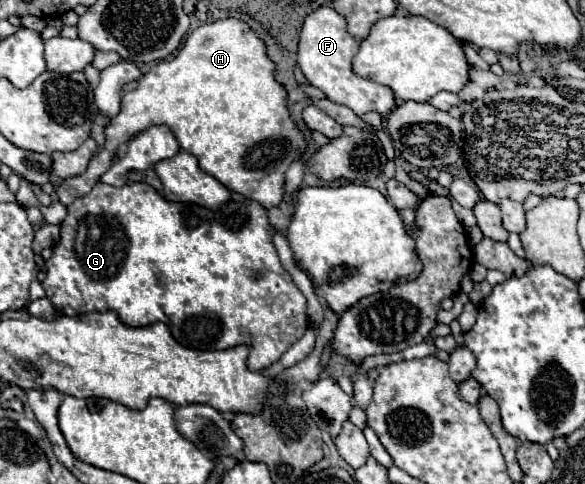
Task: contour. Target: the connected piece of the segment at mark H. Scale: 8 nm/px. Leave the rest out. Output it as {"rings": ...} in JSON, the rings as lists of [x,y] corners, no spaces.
{"rings":[[[235,17],[205,23],[197,27],[177,51],[175,57],[167,61],[159,61],[151,71],[141,75],[137,89],[129,91],[121,99],[119,115],[111,117],[105,127],[105,145],[103,149],[89,161],[89,167],[83,175],[67,177],[57,189],[57,199],[63,205],[71,205],[75,199],[87,195],[99,177],[113,165],[113,159],[119,151],[119,145],[129,143],[135,135],[143,133],[155,125],[167,125],[179,147],[197,157],[199,167],[221,181],[227,189],[241,193],[243,197],[261,203],[265,209],[279,205],[283,199],[283,183],[285,183],[285,169],[293,159],[297,159],[307,143],[301,131],[289,117],[287,107],[287,93],[273,77],[273,63],[265,55],[263,41],[241,21]]]}

